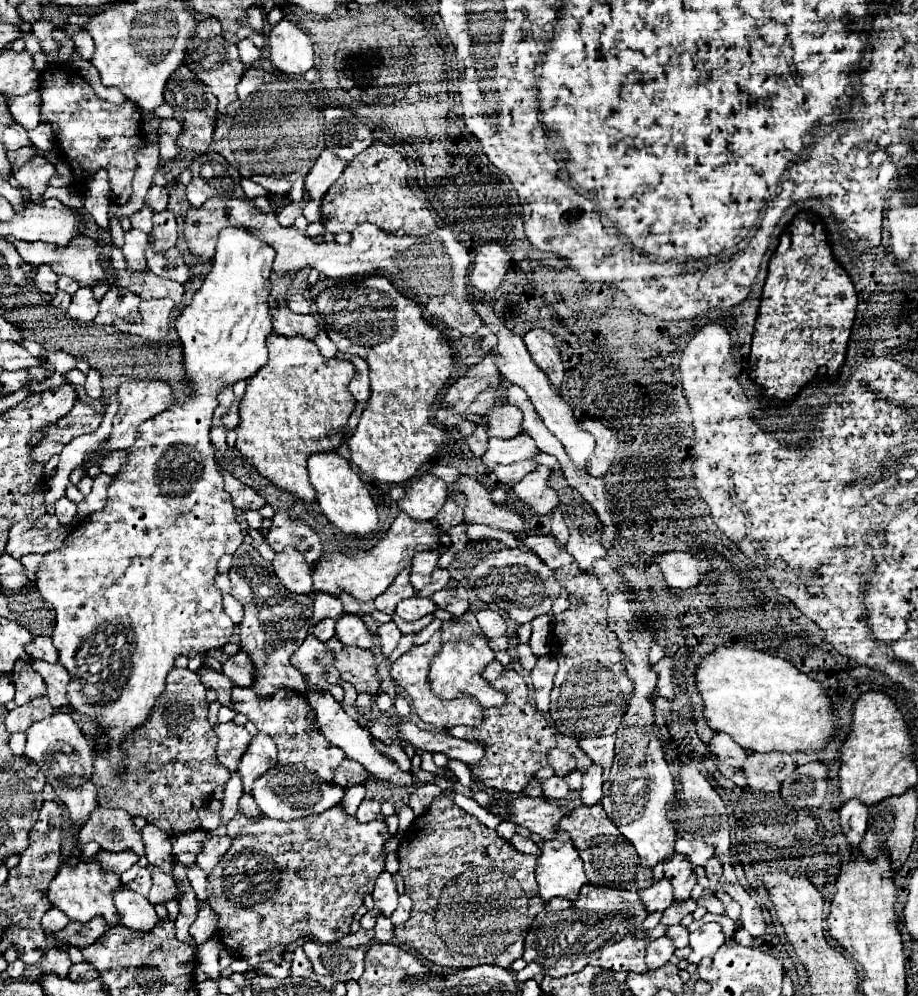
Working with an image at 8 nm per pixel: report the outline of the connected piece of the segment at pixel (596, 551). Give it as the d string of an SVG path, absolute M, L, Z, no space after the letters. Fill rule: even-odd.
M552 472L552 476L550 476L550 486L552 486L552 488L558 492L558 496L560 496L560 504L558 504L558 506L560 506L560 512L564 514L566 526L568 526L568 530L570 530L570 538L568 538L568 542L566 542L566 550L574 556L574 560L576 560L576 564L578 564L578 568L580 568L582 572L594 574L592 564L594 564L596 560L608 556L608 550L606 550L604 544L602 544L602 534L604 534L604 530L602 530L600 518L598 518L598 514L594 512L594 508L592 508L572 486L568 486L568 482L564 480L564 474L562 474L562 472Z

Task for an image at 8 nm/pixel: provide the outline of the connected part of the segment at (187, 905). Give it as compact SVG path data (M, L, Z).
M186 880L186 886L182 886L182 898L180 898L180 912L176 918L176 936L178 940L186 940L190 942L192 936L188 934L190 924L196 918L196 894L192 890L192 884Z

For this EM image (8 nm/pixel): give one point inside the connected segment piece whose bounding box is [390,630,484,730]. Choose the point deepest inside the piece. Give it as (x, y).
(411, 670)

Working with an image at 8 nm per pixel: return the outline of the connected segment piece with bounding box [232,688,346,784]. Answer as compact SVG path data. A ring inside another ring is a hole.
M234 688L232 690L234 712L248 716L248 720L264 734L270 734L278 746L278 764L296 764L302 762L310 772L318 774L324 782L334 784L334 774L338 764L346 758L342 750L322 738L322 730L314 726L314 710L306 702L306 694L294 694L294 690L276 690L270 698L258 698L252 688Z

